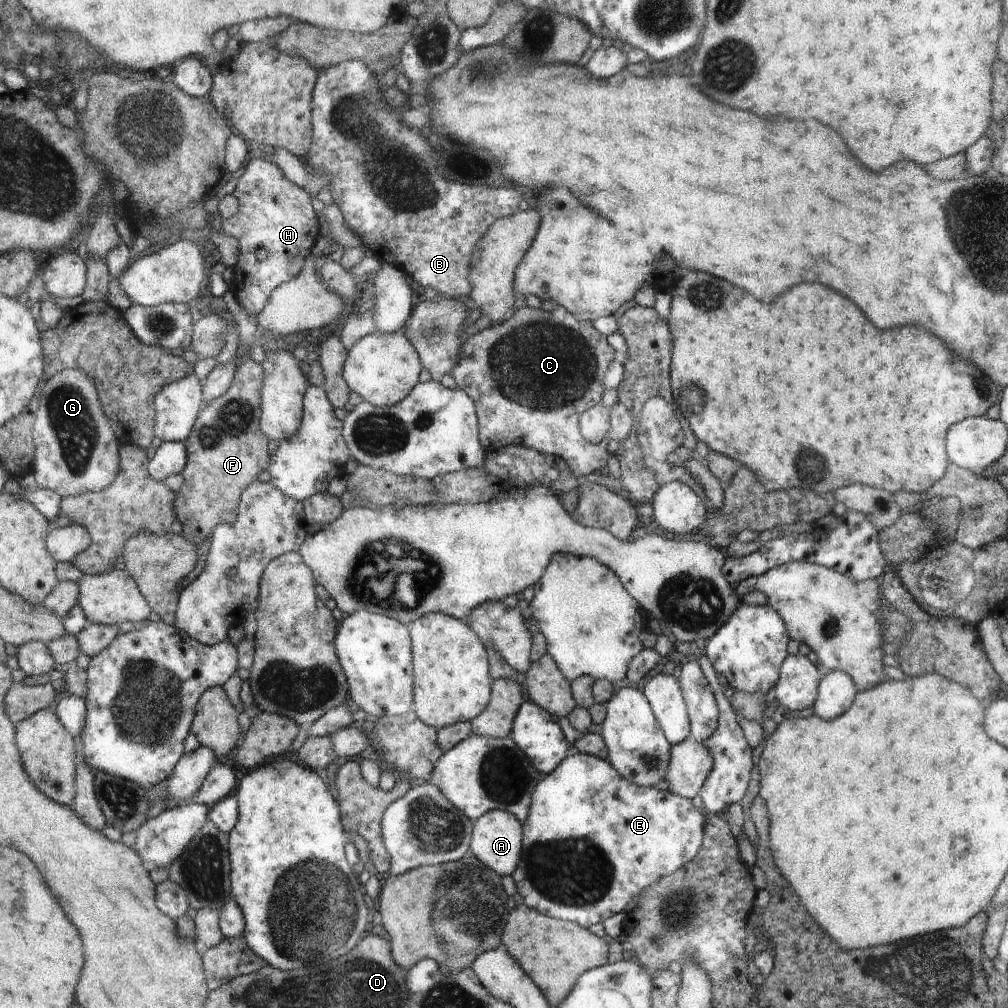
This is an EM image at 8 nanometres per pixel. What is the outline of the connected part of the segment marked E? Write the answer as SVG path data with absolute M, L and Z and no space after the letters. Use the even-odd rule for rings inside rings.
M575 751L572 756L563 759L563 762L550 775L541 777L531 796L530 816L522 824L524 826L522 858L509 881L514 882L514 886L518 888L518 894L522 894L522 898L524 898L526 906L536 908L538 912L544 912L546 916L583 925L584 928L590 928L592 924L602 924L606 918L610 918L614 914L614 910L616 910L616 914L622 912L624 906L628 904L628 898L630 900L636 898L642 890L646 891L651 884L658 883L663 876L676 872L683 864L694 859L703 846L702 828L705 828L702 814L694 808L690 799L680 798L669 790L659 791L654 787L641 787L620 776L620 773L608 760Z

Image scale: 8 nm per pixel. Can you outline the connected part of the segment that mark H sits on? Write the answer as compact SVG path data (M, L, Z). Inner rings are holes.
M272 156L251 159L234 194L240 199L239 213L224 219L222 224L222 231L240 239L240 260L234 268L230 289L243 310L249 315L258 315L267 307L276 287L288 284L299 274L304 260L310 256L321 236L320 216L312 204L316 196L284 176ZM260 248L266 250L266 258L262 260Z

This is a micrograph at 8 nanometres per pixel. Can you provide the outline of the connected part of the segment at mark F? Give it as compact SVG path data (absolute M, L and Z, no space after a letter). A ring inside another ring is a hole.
M249 355L238 362L234 384L229 391L213 403L206 404L201 410L195 430L186 441L190 455L188 466L182 473L186 483L177 493L176 510L184 526L183 534L197 545L208 536L214 536L215 528L222 523L236 524L242 494L247 486L258 481L262 470L268 468L268 441L262 434L259 420L262 418L262 388L266 378L263 365L255 362Z

